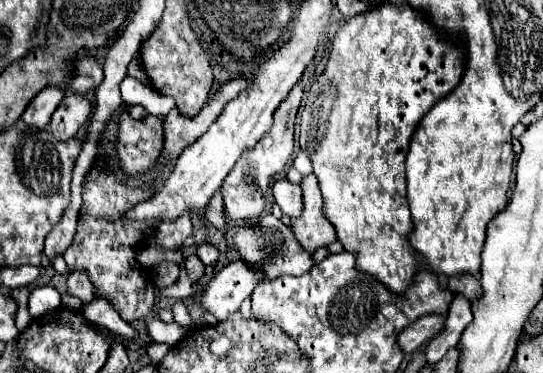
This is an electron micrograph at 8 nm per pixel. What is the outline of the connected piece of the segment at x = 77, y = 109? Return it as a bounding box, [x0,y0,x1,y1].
[50,93,92,141]

